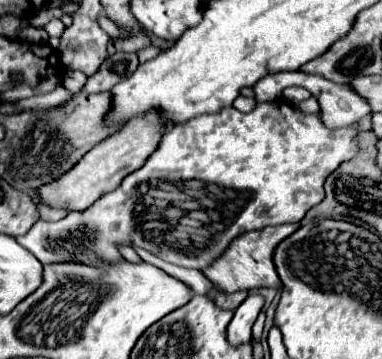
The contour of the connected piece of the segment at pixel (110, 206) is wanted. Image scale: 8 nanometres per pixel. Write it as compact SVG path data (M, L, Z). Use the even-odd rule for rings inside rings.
M288 101L258 103L250 113L226 107L214 115L200 115L186 125L168 129L148 161L124 177L120 187L96 199L92 207L70 211L60 221L38 219L30 231L16 237L16 241L42 265L74 261L88 263L90 267L104 267L106 263L120 263L120 245L132 243L178 267L202 271L218 259L238 235L270 225L298 223L308 209L324 199L326 177L340 163L358 153L356 133L356 125L336 131L326 129L318 113L304 115Z

